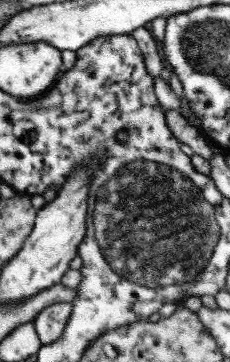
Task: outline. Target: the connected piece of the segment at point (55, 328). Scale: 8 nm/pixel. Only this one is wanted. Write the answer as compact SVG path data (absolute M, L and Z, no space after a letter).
M55 303L45 307L33 319L33 327L41 340L41 345L53 343L61 337L69 316L72 313L72 303Z

